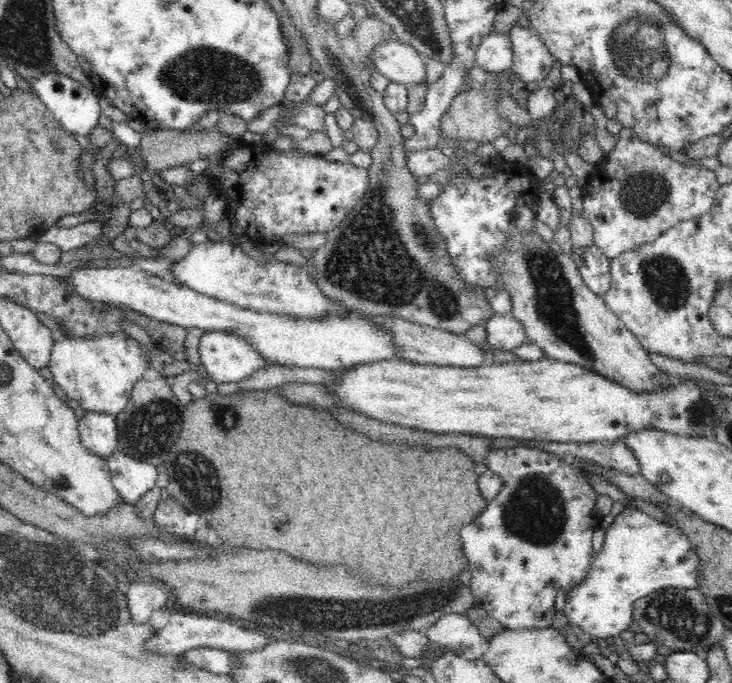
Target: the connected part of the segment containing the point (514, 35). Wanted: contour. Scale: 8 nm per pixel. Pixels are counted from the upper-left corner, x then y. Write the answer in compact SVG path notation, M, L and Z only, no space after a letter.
M520 25L514 26L508 35L514 50L510 70L524 82L542 82L557 62L544 45L542 37L535 29Z

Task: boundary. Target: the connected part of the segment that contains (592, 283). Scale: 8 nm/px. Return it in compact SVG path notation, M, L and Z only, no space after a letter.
M572 244L572 258L580 271L584 284L598 296L603 296L610 288L610 258L595 245L578 248Z

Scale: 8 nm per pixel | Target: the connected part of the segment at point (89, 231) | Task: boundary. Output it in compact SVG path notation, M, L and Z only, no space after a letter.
M86 221L74 227L51 226L38 236L39 242L51 242L59 246L62 251L84 247L88 242L100 238L104 224L100 221Z

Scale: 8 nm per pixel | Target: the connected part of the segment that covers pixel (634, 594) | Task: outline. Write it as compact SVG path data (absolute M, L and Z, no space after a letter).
M626 505L605 530L600 551L594 553L590 574L568 594L564 614L593 639L617 637L633 621L634 602L661 588L698 589L698 551L681 531Z

